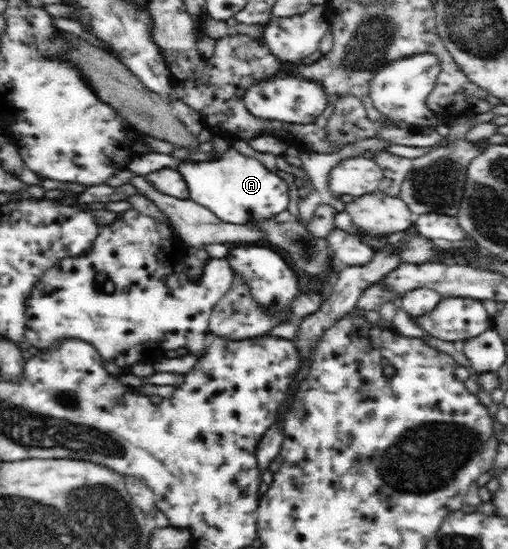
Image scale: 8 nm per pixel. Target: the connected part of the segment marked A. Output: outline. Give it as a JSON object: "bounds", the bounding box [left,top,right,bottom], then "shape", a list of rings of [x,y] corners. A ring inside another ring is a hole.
{"bounds":[176,147,288,225],"shape":[[[231,147],[221,158],[212,161],[182,162],[176,166],[181,177],[187,183],[189,198],[209,209],[218,219],[234,225],[244,225],[250,219],[270,219],[284,209],[288,209],[288,177],[281,172],[268,170],[259,160],[246,157]]]}

